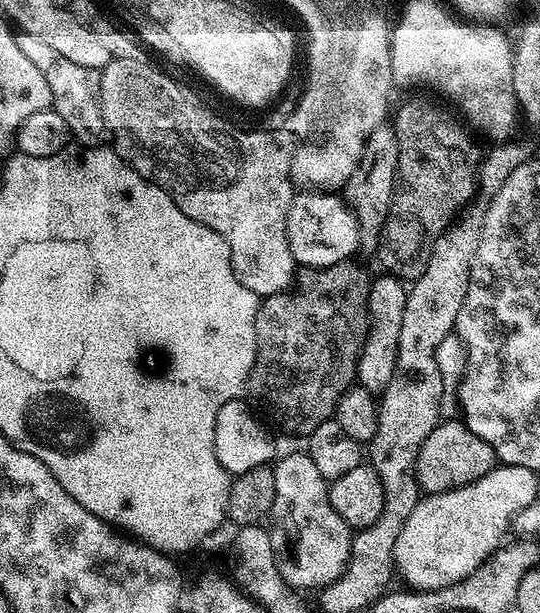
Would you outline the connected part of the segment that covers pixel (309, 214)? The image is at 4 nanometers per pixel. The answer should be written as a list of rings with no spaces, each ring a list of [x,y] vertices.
[[[298,192],[295,193],[288,220],[286,221],[288,248],[292,252],[295,263],[303,266],[331,266],[337,262],[345,262],[351,257],[353,250],[359,249],[358,222],[354,219],[349,206],[334,192]]]

